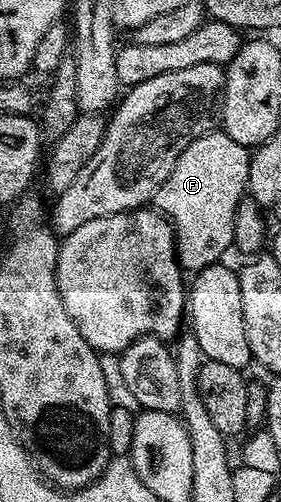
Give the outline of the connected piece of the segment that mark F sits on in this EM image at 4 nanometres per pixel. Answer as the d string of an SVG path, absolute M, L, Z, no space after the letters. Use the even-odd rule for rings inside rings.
M223 130L208 132L202 138L194 138L182 154L178 154L178 162L174 162L174 170L158 186L152 195L151 203L157 212L168 219L176 234L176 257L180 260L181 269L195 274L206 266L223 261L224 251L233 247L234 218L238 210L238 202L245 199L248 190L248 171L252 165L249 149L244 148L234 138L227 136Z

